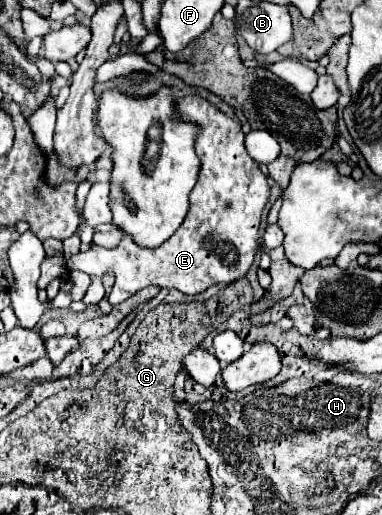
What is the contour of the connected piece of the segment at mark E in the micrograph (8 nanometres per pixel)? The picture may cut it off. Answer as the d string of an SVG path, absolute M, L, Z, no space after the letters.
M200 95L180 99L178 113L182 113L182 119L200 123L204 129L196 139L196 153L202 161L198 183L190 195L190 211L178 231L154 249L140 247L132 235L126 235L116 249L104 249L92 243L88 251L80 251L68 259L68 269L80 269L98 277L106 271L116 275L116 283L108 297L112 305L126 301L148 285L196 295L214 283L232 283L246 275L258 251L258 225L270 187L258 163L246 153L242 125Z

